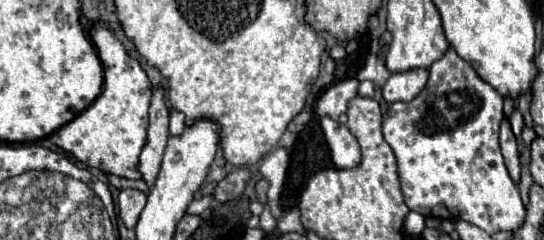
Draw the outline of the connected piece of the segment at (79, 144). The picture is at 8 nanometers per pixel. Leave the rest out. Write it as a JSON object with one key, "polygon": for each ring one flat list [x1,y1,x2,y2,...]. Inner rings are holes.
{"polygon":[[97,21,91,27,89,37,95,43,99,59,103,63,103,91,81,115,57,129,51,135,51,143,71,153,87,167,97,167,103,173,119,175,125,179,141,179,139,155,147,143,147,111,153,93,151,81,139,61,127,55,125,45,117,39,107,21]]}

